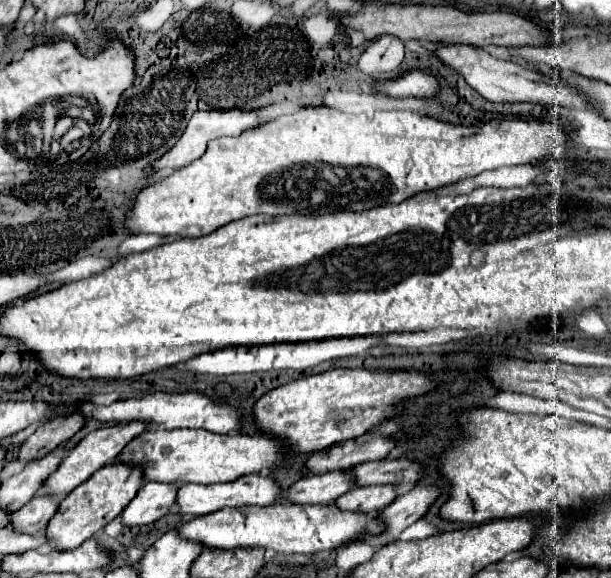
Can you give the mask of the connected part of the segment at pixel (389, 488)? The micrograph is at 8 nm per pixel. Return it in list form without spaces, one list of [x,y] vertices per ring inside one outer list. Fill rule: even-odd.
[[[368,485],[368,487],[354,487],[344,497],[336,499],[336,505],[344,511],[382,511],[386,505],[390,505],[396,499],[396,487],[394,485]]]

